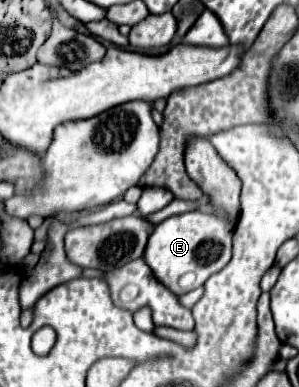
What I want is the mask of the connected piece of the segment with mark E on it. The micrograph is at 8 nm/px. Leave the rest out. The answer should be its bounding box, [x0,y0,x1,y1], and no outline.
[144,211,234,295]

